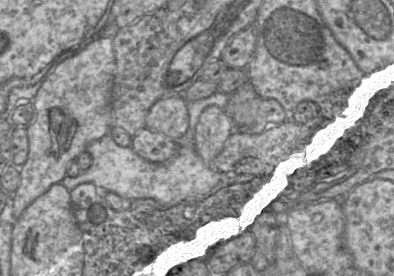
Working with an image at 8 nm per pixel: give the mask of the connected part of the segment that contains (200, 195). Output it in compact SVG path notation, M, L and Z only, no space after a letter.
M216 92L204 99L187 101L189 127L187 132L177 140L178 150L172 158L161 163L152 163L139 156L133 148L118 146L111 135L106 135L90 144L86 150L93 157L93 170L82 173L76 178L66 176L61 184L69 192L79 185L92 184L108 193L114 193L126 201L153 199L163 207L177 206L184 202L201 202L222 189L236 185L254 184L255 178L250 175L226 174L214 169L213 166L206 165L195 150L194 136L200 115L209 106L225 109L230 95Z

